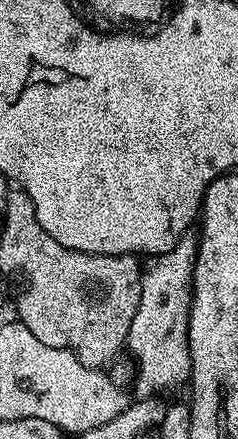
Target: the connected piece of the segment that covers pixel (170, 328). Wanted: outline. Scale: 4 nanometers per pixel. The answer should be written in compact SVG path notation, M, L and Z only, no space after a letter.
M188 231L172 247L172 251L159 253L145 262L140 283L140 303L136 307L136 315L132 319L132 327L128 331L126 349L134 356L138 364L138 378L134 381L134 389L139 398L151 395L162 395L165 389L187 380L190 375L190 348L188 347L188 315L190 314L190 277L194 274L194 260L198 254L198 238Z

